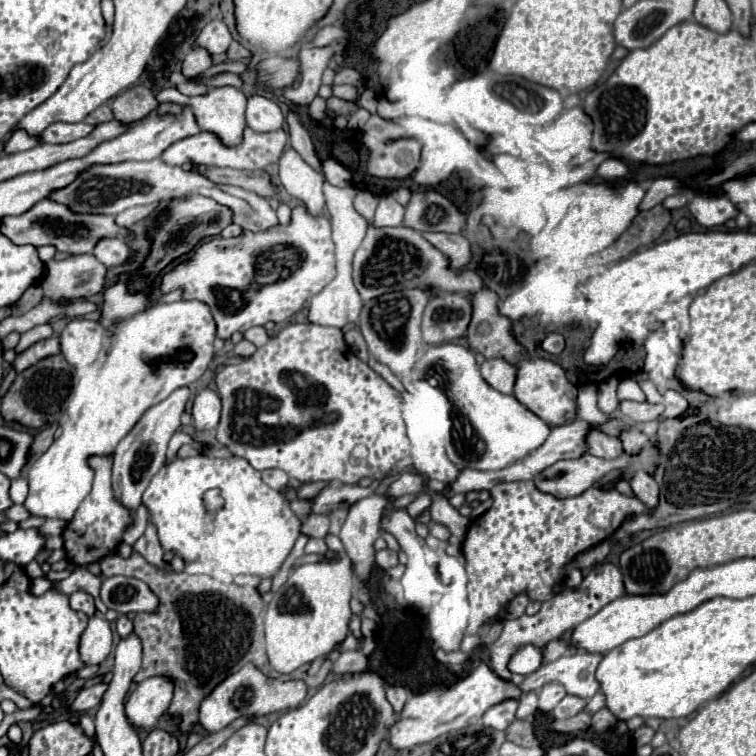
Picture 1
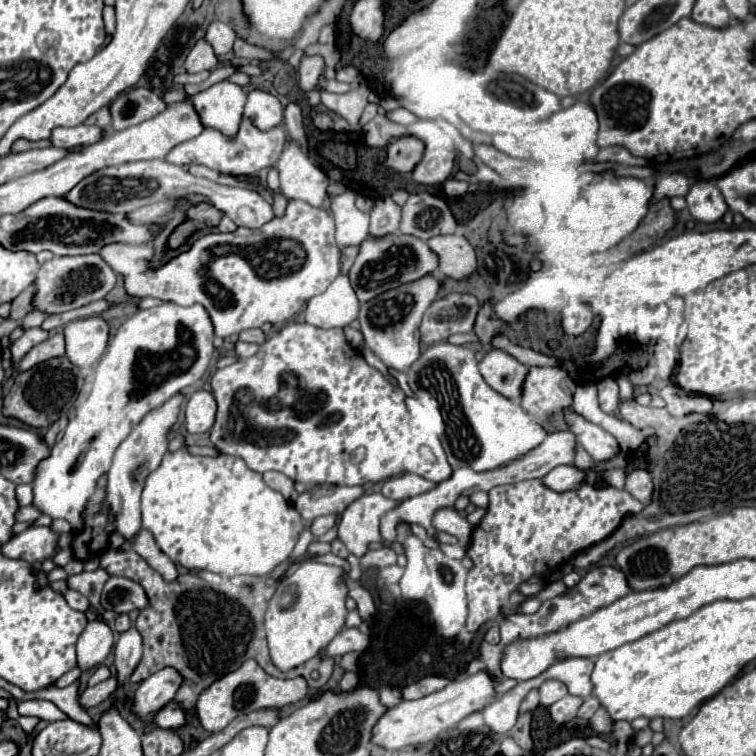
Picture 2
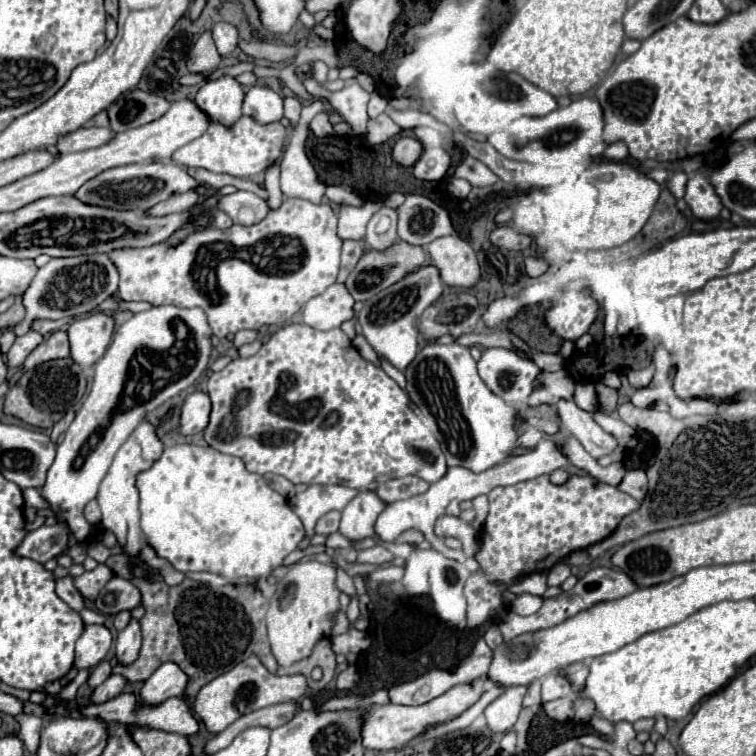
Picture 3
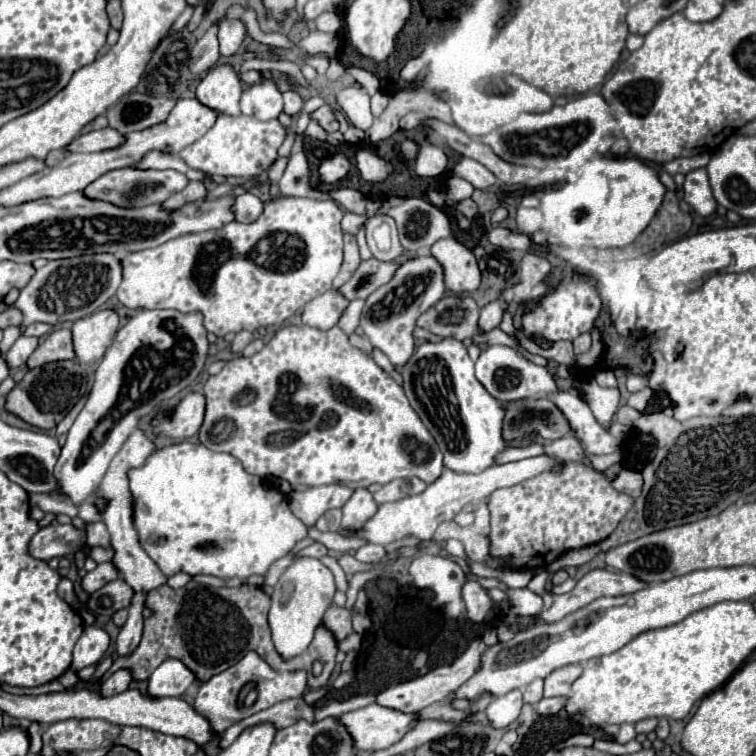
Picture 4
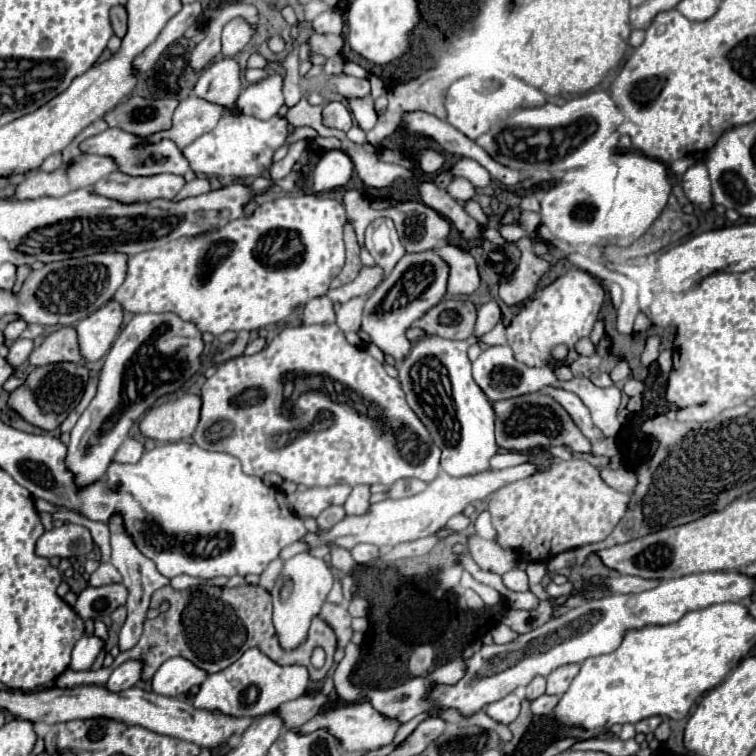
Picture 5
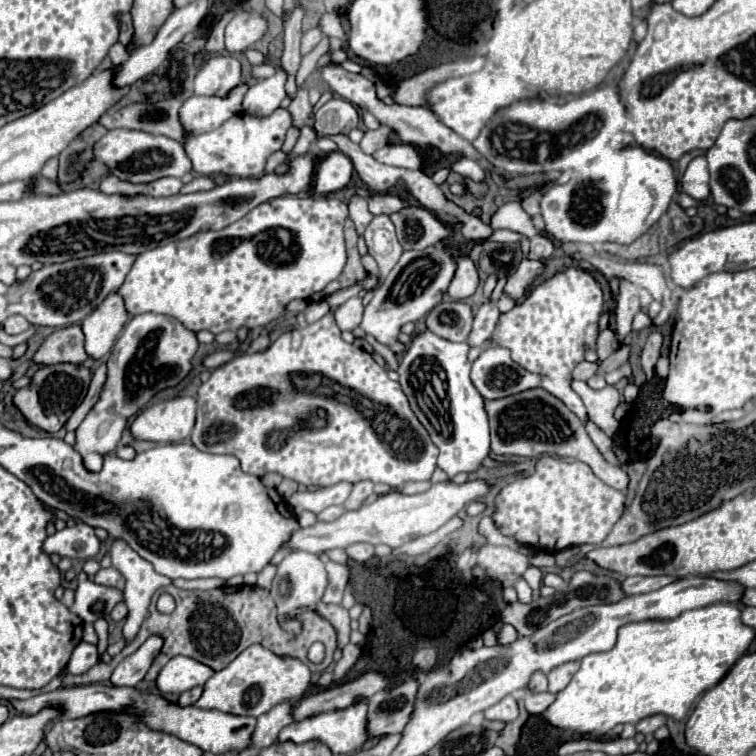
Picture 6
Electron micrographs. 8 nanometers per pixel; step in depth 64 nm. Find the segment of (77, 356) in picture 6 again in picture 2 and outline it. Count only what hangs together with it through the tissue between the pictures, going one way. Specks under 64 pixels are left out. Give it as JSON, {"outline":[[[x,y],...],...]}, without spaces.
{"outline":[[[58,332],[54,336],[50,336],[48,340],[36,344],[24,358],[22,362],[18,364],[18,370],[30,370],[32,366],[44,362],[44,360],[50,360],[50,358],[58,358],[58,356],[64,356],[66,354],[66,342],[64,342],[64,334]]]}

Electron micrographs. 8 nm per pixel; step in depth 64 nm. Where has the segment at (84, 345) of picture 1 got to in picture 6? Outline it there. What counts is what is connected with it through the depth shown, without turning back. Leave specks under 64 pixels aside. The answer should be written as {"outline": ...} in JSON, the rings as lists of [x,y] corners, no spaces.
{"outline":[[[118,292],[108,294],[108,298],[82,320],[88,356],[94,360],[106,356],[120,336],[126,320],[128,312],[124,308],[124,298]]]}

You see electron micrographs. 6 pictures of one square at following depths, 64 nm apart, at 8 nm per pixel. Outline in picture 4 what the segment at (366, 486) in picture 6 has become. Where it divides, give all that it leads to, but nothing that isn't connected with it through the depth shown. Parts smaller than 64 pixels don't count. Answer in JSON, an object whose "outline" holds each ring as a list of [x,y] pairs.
{"outline":[[[356,488],[342,508],[342,526],[360,526],[360,522],[366,522],[376,512],[376,506],[378,504],[366,488]]]}

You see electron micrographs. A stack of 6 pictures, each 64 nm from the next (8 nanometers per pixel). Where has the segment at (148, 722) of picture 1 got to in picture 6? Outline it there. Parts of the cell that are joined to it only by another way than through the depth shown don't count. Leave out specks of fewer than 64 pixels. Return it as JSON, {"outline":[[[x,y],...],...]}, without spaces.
{"outline":[[[174,656],[158,676],[156,684],[164,694],[182,694],[194,686],[204,686],[208,678],[212,678],[214,670],[194,658]]]}

